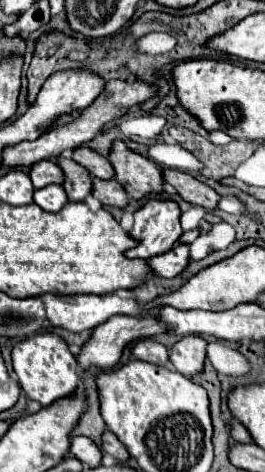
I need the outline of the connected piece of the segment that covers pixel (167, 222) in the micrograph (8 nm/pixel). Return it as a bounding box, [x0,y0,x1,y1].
[127,199,181,259]

